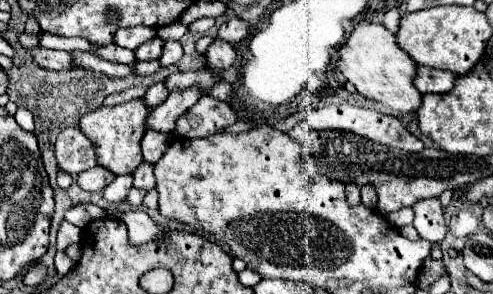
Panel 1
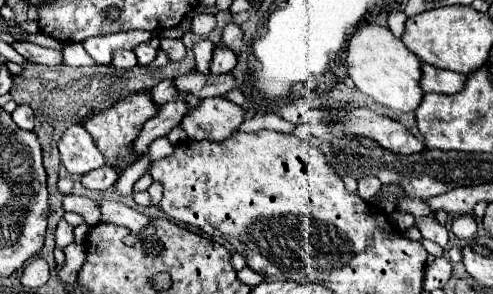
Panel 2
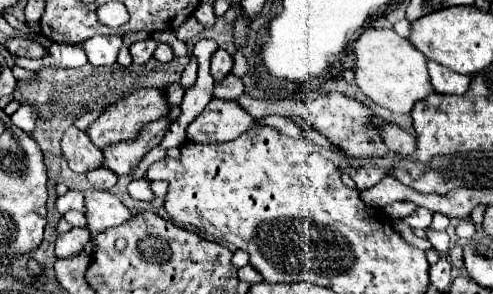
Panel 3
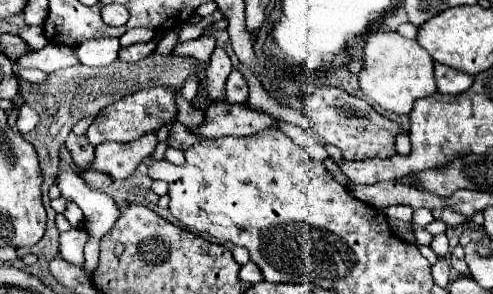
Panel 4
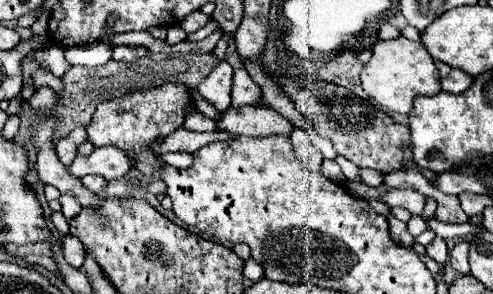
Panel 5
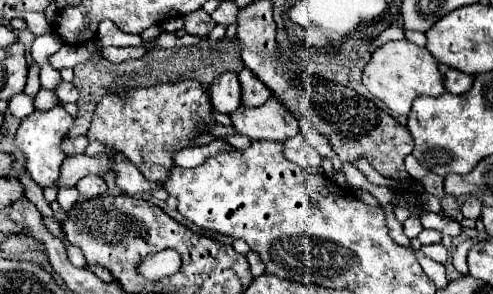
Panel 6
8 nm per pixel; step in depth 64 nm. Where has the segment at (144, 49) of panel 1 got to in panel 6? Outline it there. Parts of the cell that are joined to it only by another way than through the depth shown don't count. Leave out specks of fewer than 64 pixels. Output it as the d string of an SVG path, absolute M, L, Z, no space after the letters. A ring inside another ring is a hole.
M114 46L102 48L104 58L110 60L110 62L124 62L124 60L130 60L130 58L138 58L140 50L144 50L144 48L114 48Z

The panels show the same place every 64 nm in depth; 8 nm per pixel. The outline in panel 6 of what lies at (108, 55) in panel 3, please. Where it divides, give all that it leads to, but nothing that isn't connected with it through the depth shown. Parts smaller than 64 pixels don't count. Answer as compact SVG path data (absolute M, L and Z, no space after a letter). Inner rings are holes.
M64 44L48 60L56 70L60 70L60 68L74 68L76 64L84 64L84 62L92 62L92 60L100 60L100 58L102 58L100 48L90 50L86 44L84 46L68 46L68 44Z

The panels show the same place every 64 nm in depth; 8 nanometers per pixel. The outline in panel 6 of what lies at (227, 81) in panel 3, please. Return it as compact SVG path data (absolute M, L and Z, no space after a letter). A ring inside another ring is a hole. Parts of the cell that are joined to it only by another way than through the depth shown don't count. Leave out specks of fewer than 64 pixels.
M242 68L238 72L238 82L240 82L240 88L242 88L242 94L240 94L240 102L244 106L260 106L264 104L268 98L270 98L270 90L248 70L248 68Z

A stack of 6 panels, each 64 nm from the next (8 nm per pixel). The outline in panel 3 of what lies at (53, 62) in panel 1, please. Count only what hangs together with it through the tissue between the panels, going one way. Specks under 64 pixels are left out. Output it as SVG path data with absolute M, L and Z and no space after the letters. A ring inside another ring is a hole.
M8 40L6 42L6 48L16 54L16 56L26 56L26 58L44 58L48 56L48 50L36 42L30 42L30 40Z

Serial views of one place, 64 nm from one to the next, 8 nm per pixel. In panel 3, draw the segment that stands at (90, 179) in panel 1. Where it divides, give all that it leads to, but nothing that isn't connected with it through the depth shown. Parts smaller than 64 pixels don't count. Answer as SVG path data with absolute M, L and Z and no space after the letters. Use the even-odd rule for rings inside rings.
M96 168L96 170L90 170L88 174L86 174L86 180L90 182L90 186L94 188L94 190L110 190L114 184L116 184L116 180L118 180L118 176L112 172L112 170L108 170L108 168Z

